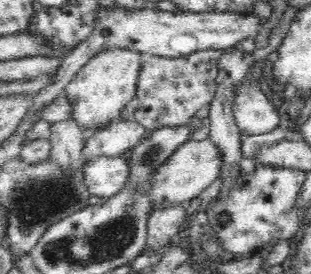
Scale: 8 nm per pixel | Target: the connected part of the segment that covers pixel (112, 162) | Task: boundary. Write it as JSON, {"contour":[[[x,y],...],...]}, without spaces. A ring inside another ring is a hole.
{"contour":[[[127,154],[116,157],[101,156],[86,164],[85,183],[91,194],[109,198],[125,188],[130,179],[131,167]]]}

